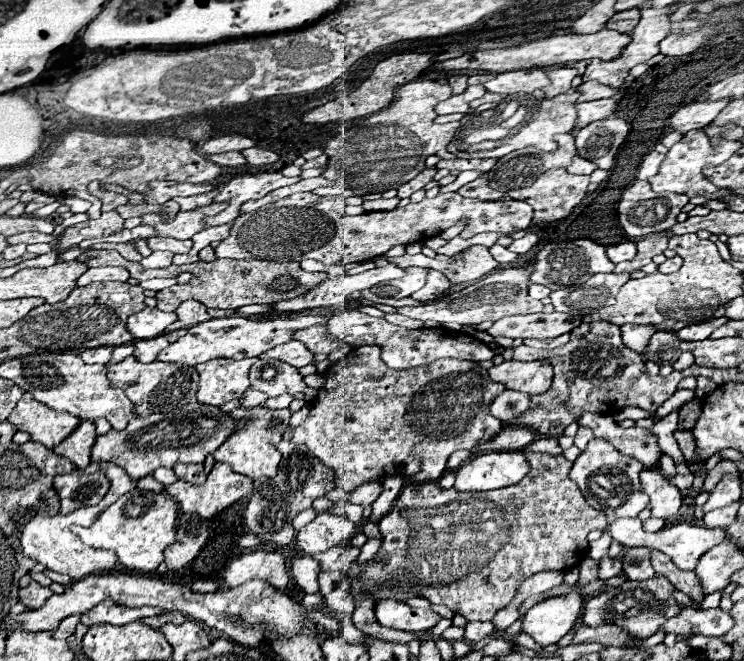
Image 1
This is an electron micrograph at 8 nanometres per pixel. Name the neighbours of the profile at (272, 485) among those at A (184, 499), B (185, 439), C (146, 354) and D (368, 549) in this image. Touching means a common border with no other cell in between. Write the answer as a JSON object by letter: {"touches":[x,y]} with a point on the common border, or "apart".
{"A":{"touches":[252,489]},"B":"apart","C":"apart","D":"apart"}

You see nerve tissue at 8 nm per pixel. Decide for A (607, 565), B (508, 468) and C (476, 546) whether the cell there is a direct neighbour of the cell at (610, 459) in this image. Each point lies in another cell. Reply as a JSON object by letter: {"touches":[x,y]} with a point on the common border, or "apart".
{"A":"apart","B":"apart","C":{"touches":[582,493]}}

